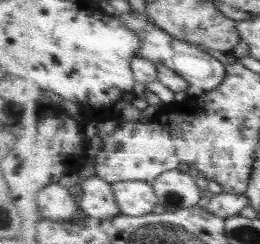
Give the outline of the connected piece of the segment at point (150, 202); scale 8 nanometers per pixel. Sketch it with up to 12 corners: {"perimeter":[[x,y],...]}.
{"perimeter":[[152,182],[113,184],[125,215],[155,211],[159,196]]}

